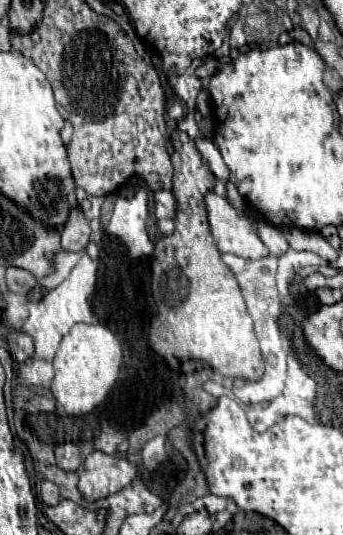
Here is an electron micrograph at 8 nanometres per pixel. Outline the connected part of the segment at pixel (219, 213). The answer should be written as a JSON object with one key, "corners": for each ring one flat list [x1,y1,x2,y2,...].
{"corners":[[208,193,206,207,210,231,214,231,216,245,222,253,232,253,244,259,260,259,268,255,268,249,258,237,252,219,236,211,228,199]]}

